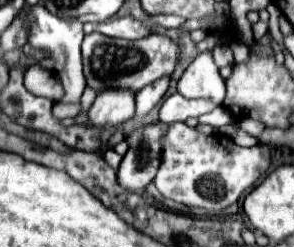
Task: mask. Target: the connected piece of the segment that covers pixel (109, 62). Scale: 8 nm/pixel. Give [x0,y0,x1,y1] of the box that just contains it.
[83,33,179,91]

